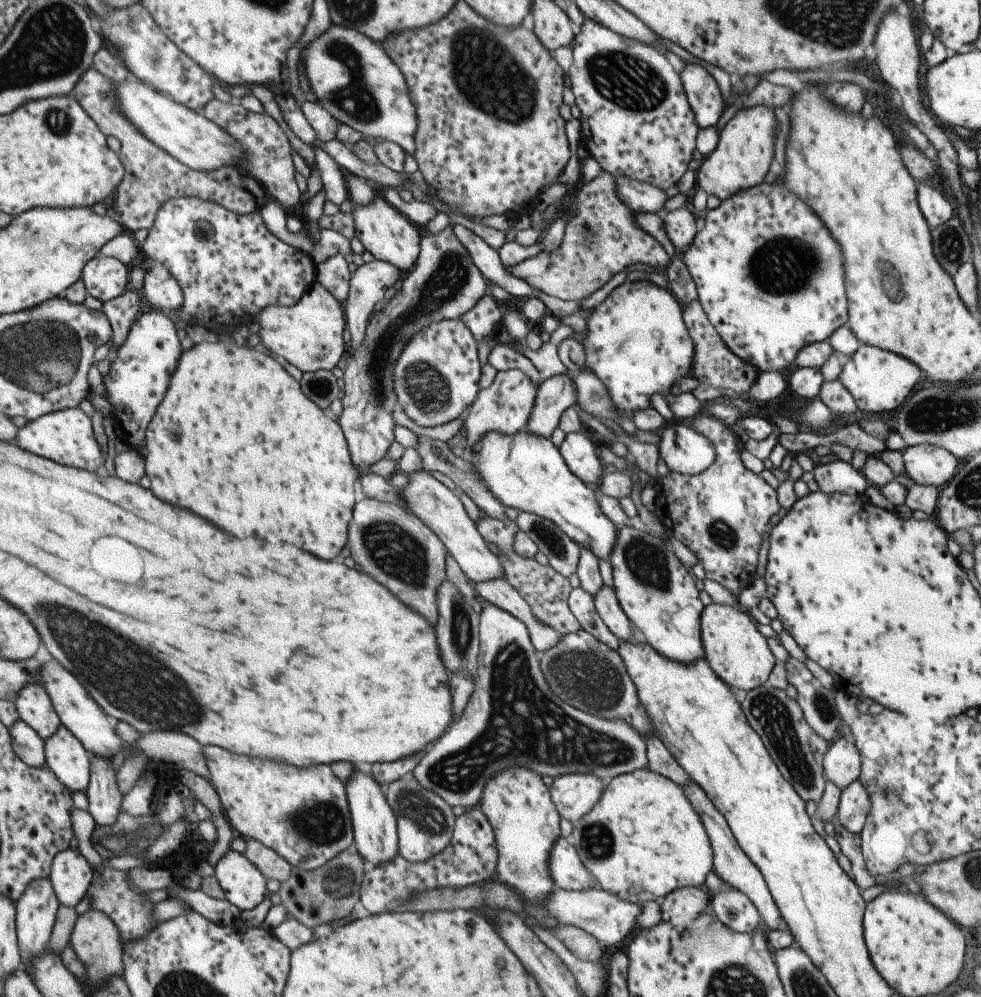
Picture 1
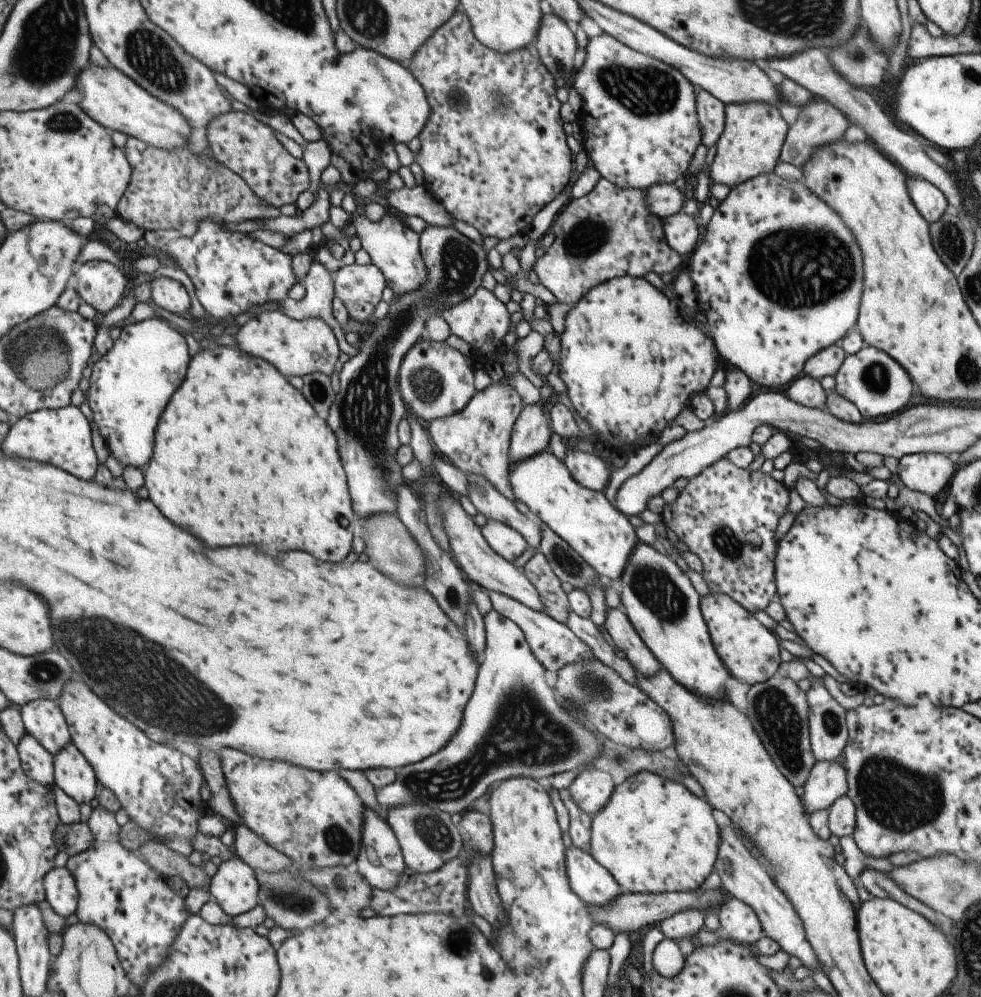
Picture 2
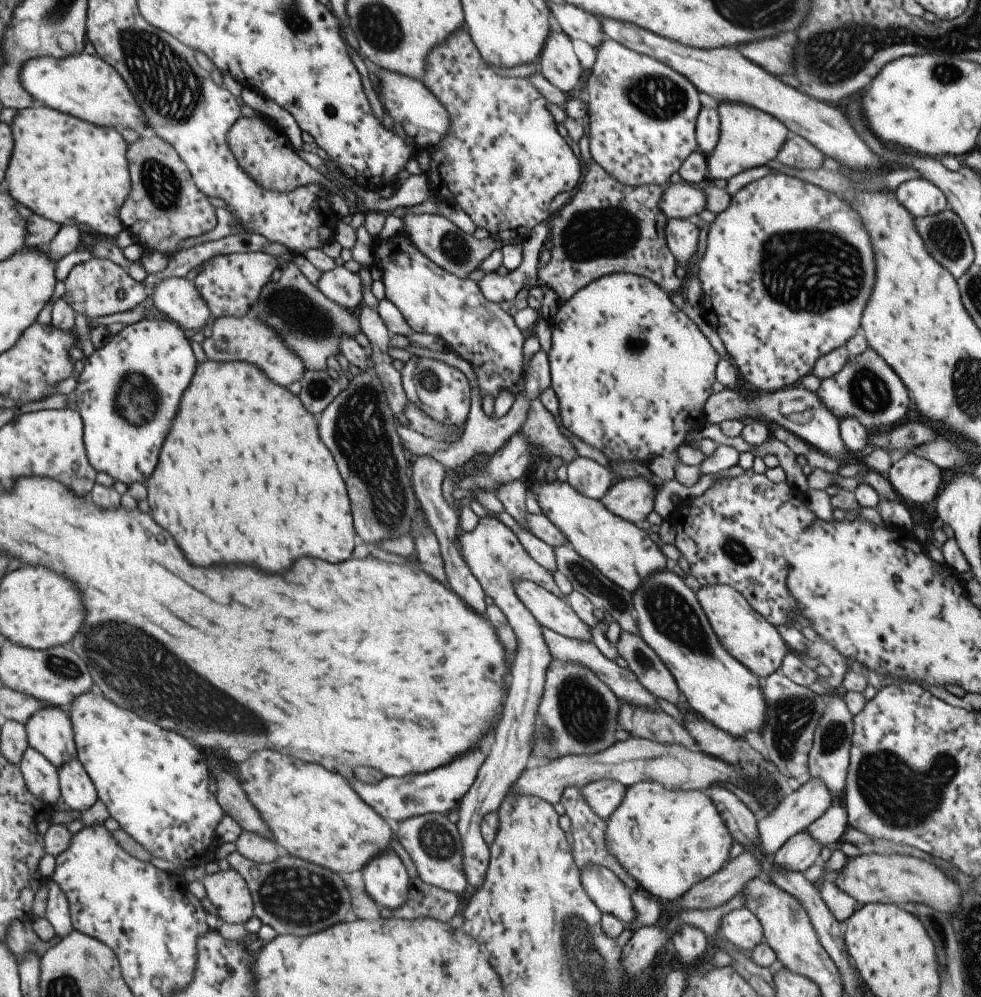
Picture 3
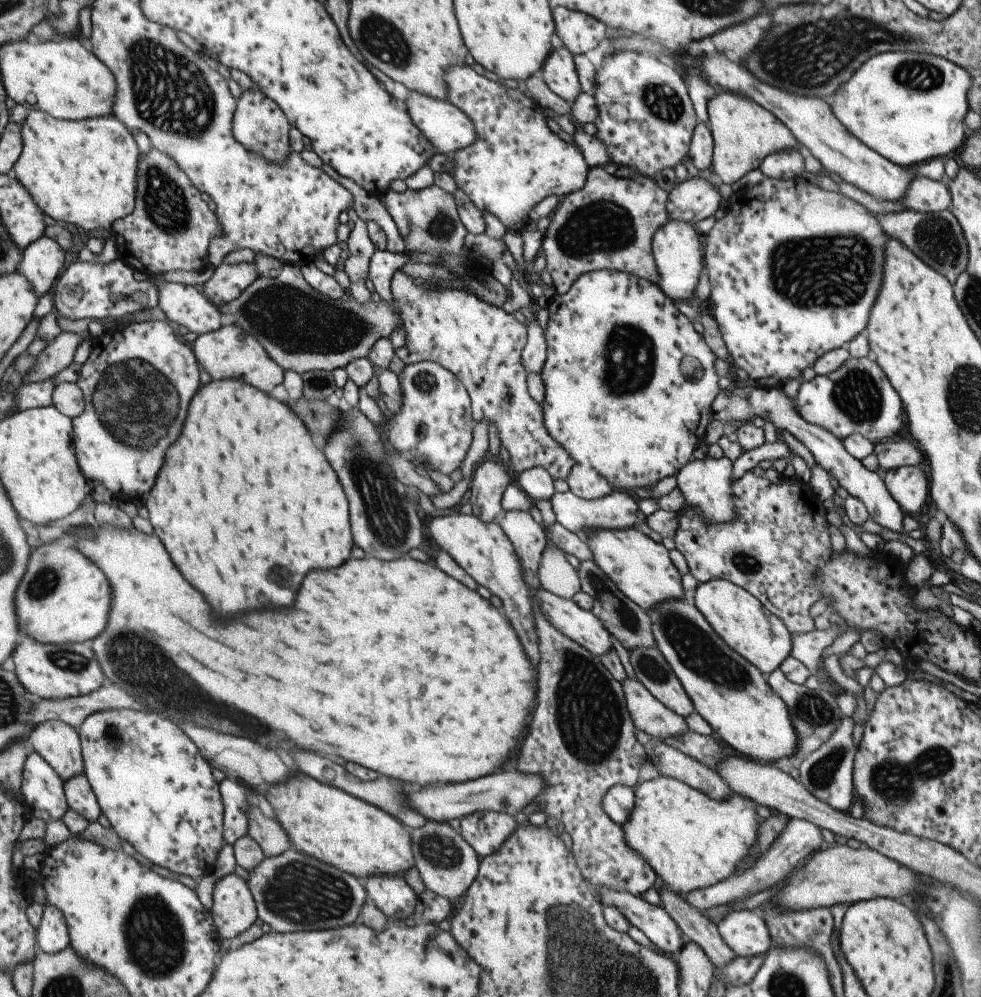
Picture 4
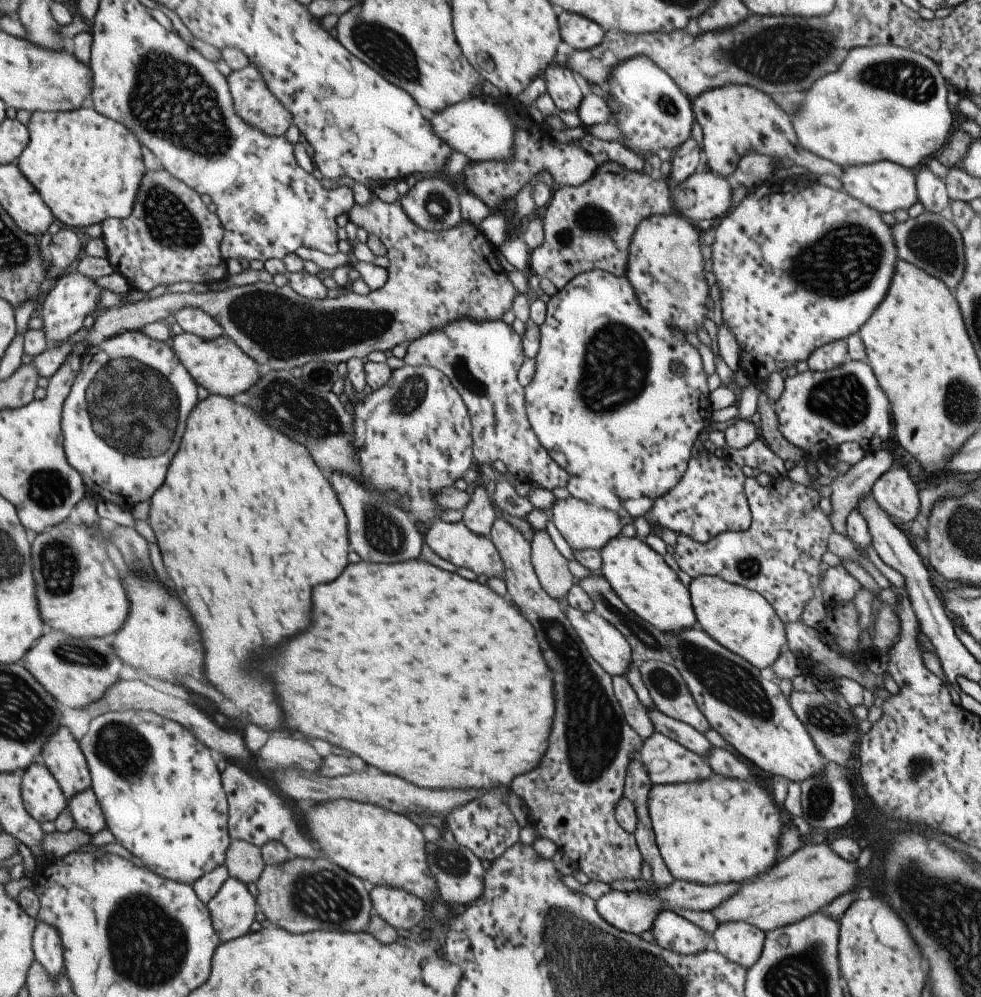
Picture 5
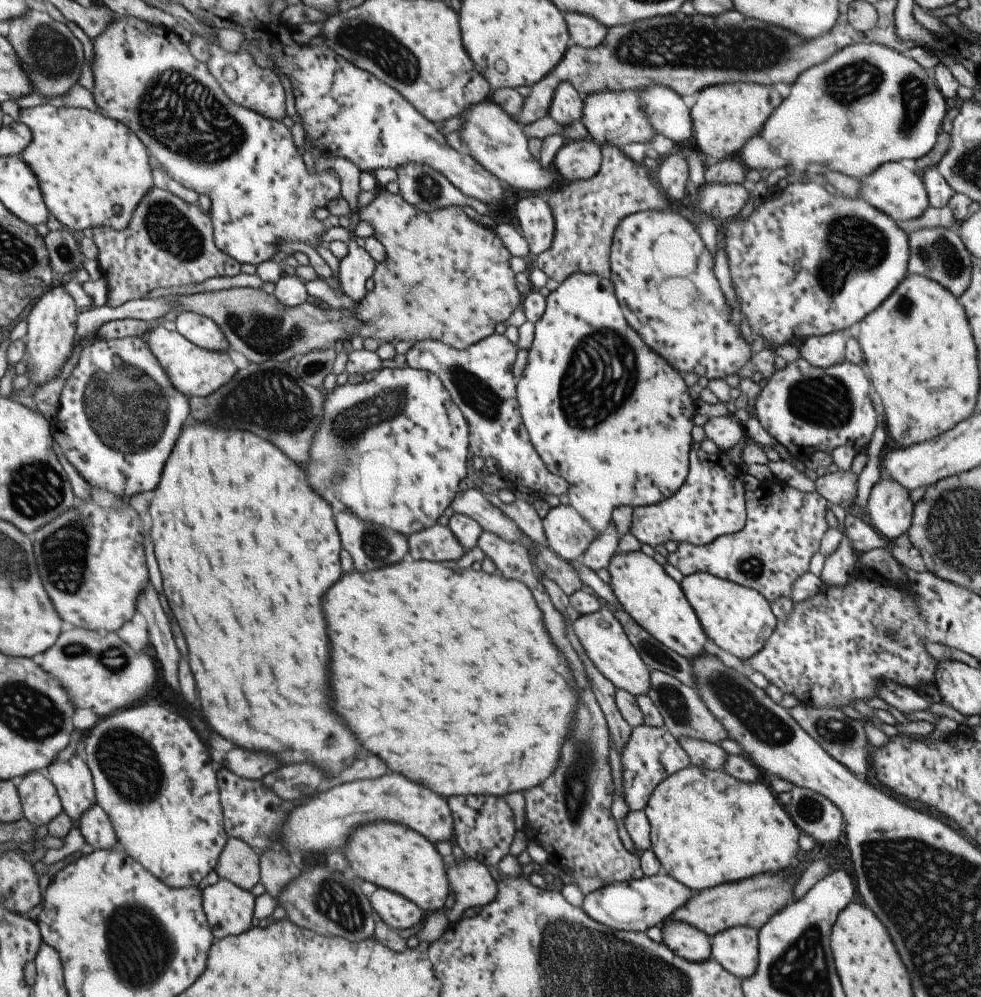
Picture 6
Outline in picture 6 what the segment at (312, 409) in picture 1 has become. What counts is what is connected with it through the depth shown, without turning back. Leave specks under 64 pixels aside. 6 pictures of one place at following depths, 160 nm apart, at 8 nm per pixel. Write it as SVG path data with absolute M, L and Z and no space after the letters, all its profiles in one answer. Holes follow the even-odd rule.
M189 424L187 428L181 430L177 442L175 442L175 448L171 450L165 466L163 466L163 472L161 472L161 480L157 484L157 488L152 491L151 502L149 502L149 516L151 516L151 540L155 544L155 558L157 558L157 564L159 564L159 570L161 570L161 580L163 580L163 592L167 596L167 604L185 636L185 642L187 642L187 650L189 650L189 666L191 666L191 672L193 672L193 678L195 678L195 686L199 690L199 702L201 702L201 712L205 716L205 720L209 722L209 726L223 738L227 740L233 740L239 748L245 748L245 750L255 750L255 752L271 752L271 754L277 754L279 760L285 760L285 762L313 762L315 766L323 768L325 772L339 772L341 768L345 768L347 764L351 764L353 760L353 754L357 750L357 742L353 738L353 734L341 724L341 720L329 710L329 694L327 694L327 634L325 634L325 620L321 616L321 610L319 610L319 604L321 604L321 594L333 584L339 580L341 576L341 568L339 568L339 536L337 536L337 530L335 530L335 524L333 524L333 516L331 516L331 508L325 500L321 500L321 496L317 496L315 492L311 492L307 480L305 480L305 472L295 464L291 462L289 458L283 456L283 452L279 448L273 448L273 444L269 444L267 440L261 440L257 436L253 436L251 432L239 432L239 430L223 430L223 428L213 428L211 424Z

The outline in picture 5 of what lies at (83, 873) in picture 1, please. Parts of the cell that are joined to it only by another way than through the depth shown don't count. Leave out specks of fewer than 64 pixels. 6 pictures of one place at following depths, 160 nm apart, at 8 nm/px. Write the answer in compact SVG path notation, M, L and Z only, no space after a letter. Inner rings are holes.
M36 921L32 932L32 951L34 960L43 967L54 981L63 971L62 944L54 926L45 921Z

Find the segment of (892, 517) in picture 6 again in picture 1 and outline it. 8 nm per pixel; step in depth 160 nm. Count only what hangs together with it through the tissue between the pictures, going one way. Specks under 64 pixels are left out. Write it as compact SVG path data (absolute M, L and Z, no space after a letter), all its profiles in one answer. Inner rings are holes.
M916 444L901 450L903 474L920 485L943 487L960 462L950 452L932 444Z

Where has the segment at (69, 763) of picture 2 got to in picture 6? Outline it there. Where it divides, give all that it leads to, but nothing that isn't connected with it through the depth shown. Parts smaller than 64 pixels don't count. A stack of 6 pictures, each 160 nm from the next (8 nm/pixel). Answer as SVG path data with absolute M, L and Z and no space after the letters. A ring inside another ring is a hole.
M96 803L79 816L77 827L83 840L93 849L111 850L117 843L109 818Z

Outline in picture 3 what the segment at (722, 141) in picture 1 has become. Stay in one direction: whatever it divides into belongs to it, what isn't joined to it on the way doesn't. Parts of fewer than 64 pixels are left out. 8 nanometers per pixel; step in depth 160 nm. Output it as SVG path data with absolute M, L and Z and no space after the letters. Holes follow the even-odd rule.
M718 103L716 111L720 122L720 133L717 144L706 156L708 179L726 181L739 172L766 165L769 160L777 156L788 130L774 116L741 103Z

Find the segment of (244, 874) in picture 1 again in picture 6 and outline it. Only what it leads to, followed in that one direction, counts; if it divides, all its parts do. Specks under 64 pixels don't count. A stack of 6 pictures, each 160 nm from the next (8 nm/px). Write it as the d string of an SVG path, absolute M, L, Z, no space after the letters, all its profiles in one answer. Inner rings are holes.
M224 879L200 888L201 908L214 940L238 936L251 926L254 896Z

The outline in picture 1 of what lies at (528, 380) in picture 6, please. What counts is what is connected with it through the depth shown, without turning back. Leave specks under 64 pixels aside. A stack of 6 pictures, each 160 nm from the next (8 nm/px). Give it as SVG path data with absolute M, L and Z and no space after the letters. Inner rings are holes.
M650 281L629 282L617 285L617 288L595 308L595 312L586 318L584 348L585 367L589 367L603 383L616 411L629 417L633 410L649 406L651 394L669 393L670 386L683 377L690 376L692 366L693 343L682 319L682 306L674 295Z

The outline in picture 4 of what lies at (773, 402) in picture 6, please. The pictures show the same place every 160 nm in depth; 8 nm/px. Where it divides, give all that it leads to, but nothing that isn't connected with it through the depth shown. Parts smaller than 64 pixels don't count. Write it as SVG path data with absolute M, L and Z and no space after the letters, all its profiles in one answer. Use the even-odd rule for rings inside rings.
M872 356L849 357L828 375L800 382L794 398L794 407L803 420L832 432L839 440L859 433L875 445L897 434L903 426L901 399Z

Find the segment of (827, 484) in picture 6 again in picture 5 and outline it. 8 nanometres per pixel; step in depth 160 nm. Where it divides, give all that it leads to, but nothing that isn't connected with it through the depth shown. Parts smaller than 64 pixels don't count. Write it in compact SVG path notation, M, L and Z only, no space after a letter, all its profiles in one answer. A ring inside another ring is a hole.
M879 448L868 452L844 474L839 473L829 484L831 489L828 514L832 530L847 537L846 518L856 502L872 488L872 484L895 463L893 452Z

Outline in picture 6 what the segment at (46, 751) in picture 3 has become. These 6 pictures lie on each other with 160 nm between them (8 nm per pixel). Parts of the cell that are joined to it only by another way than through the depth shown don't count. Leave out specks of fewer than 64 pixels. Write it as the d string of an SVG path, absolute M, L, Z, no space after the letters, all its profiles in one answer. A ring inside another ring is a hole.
M73 755L69 760L53 760L47 767L49 781L53 784L55 792L60 801L62 812L67 814L67 818L77 826L79 816L85 813L87 808L91 808L96 803L91 774L85 765L82 756Z

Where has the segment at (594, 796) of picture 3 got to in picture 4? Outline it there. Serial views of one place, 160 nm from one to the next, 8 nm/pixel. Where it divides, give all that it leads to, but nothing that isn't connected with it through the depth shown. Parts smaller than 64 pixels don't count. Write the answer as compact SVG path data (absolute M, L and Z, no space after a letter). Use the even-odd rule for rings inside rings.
M614 784L604 792L600 802L609 820L619 826L628 820L634 805L634 792L631 789L627 785Z

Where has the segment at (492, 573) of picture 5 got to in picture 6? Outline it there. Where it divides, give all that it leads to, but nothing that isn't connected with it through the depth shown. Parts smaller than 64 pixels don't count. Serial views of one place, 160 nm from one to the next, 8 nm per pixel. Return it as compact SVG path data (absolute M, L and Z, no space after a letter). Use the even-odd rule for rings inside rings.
M433 524L430 528L406 536L409 560L457 561L463 556L463 548L455 540L448 526Z

